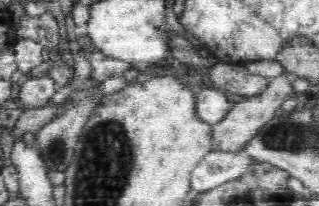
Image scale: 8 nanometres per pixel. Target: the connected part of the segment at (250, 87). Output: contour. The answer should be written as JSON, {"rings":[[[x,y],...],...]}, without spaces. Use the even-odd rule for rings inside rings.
{"rings":[[[223,62],[214,65],[206,75],[214,82],[214,87],[246,98],[263,92],[271,80],[271,78],[249,73],[243,64]]]}

